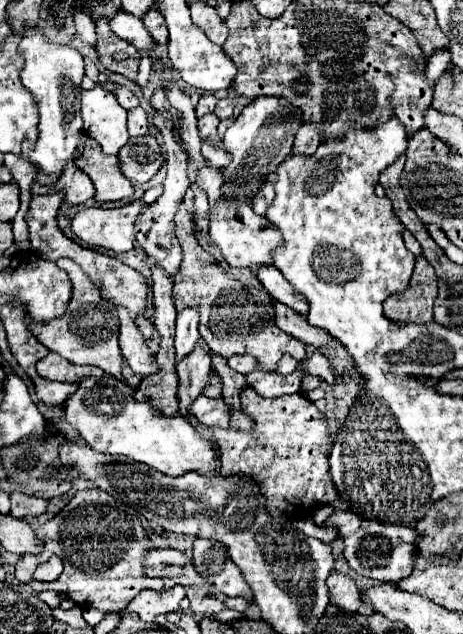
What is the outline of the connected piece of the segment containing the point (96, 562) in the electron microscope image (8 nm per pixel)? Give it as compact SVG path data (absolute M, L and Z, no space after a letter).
M80 490L72 496L72 500L48 522L44 522L42 526L36 528L36 536L40 540L44 540L44 552L32 556L20 556L20 560L16 562L16 578L20 580L22 574L30 576L38 564L48 562L50 556L58 556L64 562L64 572L58 578L58 582L64 586L64 592L68 598L72 598L80 608L98 608L102 612L122 612L130 600L134 600L134 596L144 590L144 588L152 588L152 590L162 590L164 588L164 580L162 578L150 578L144 574L144 566L142 560L144 556L154 548L150 536L146 534L146 530L142 528L140 520L138 520L138 512L130 510L124 502L116 500L114 496L110 496L104 490Z

